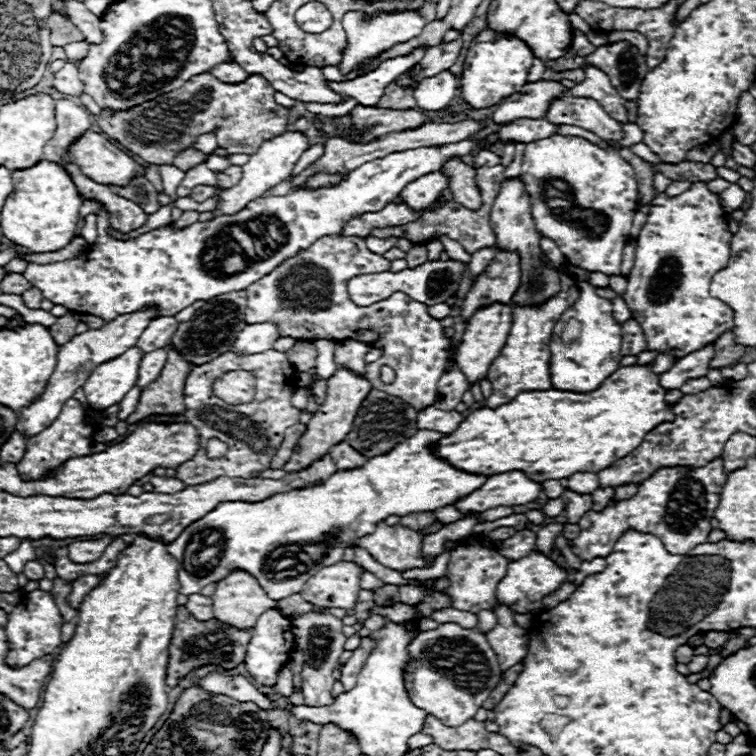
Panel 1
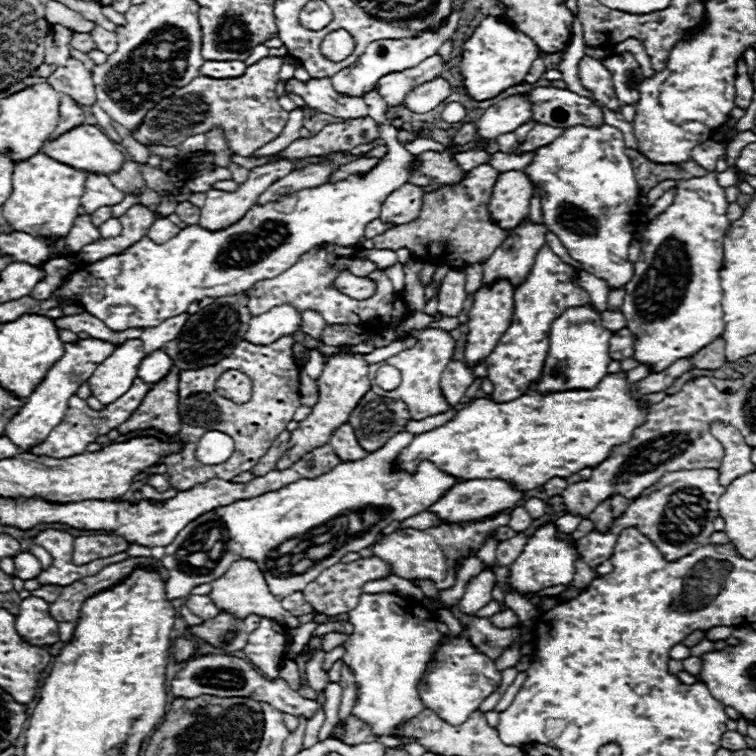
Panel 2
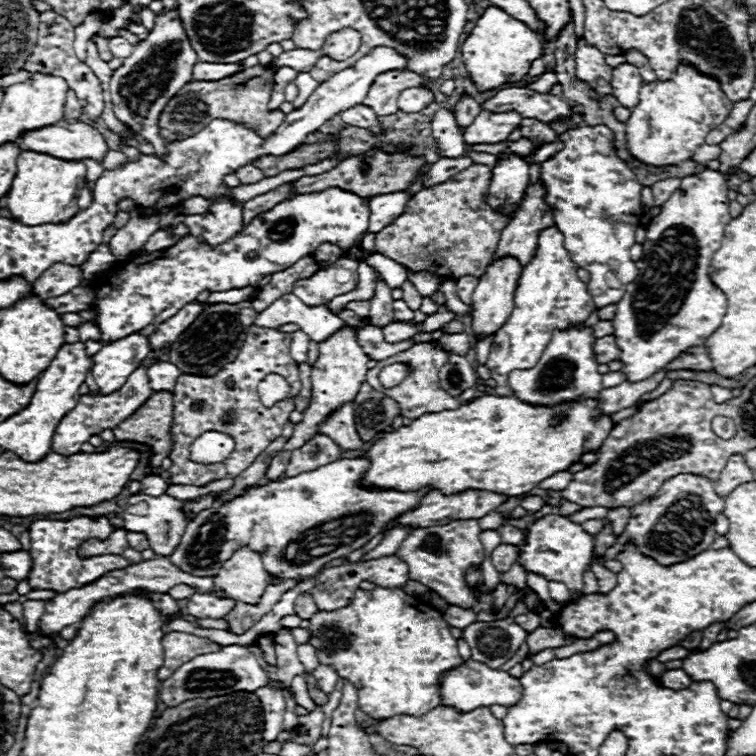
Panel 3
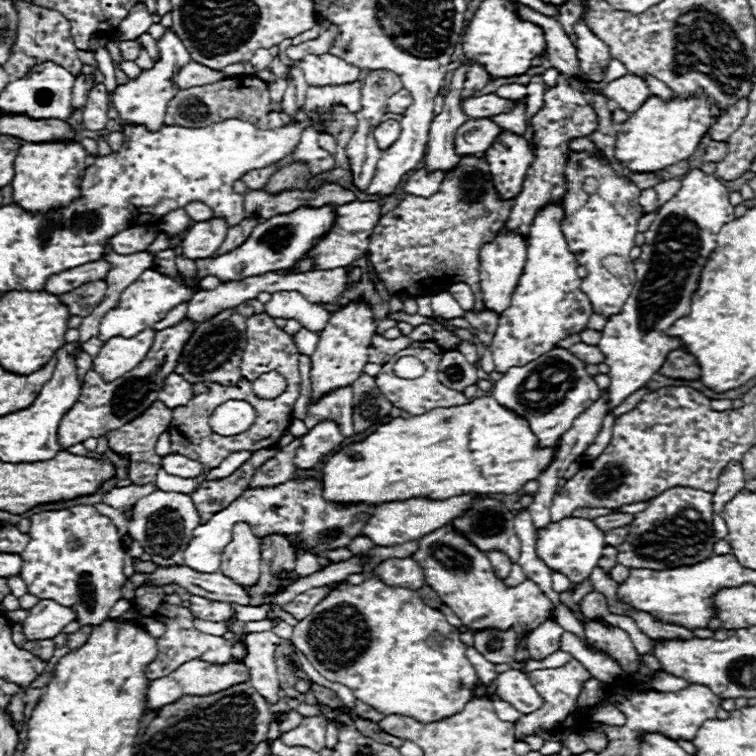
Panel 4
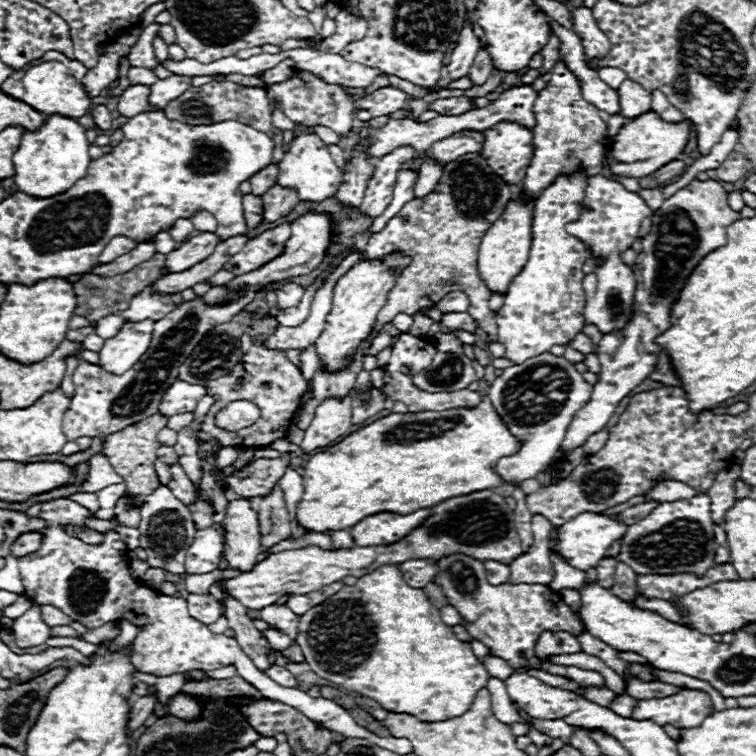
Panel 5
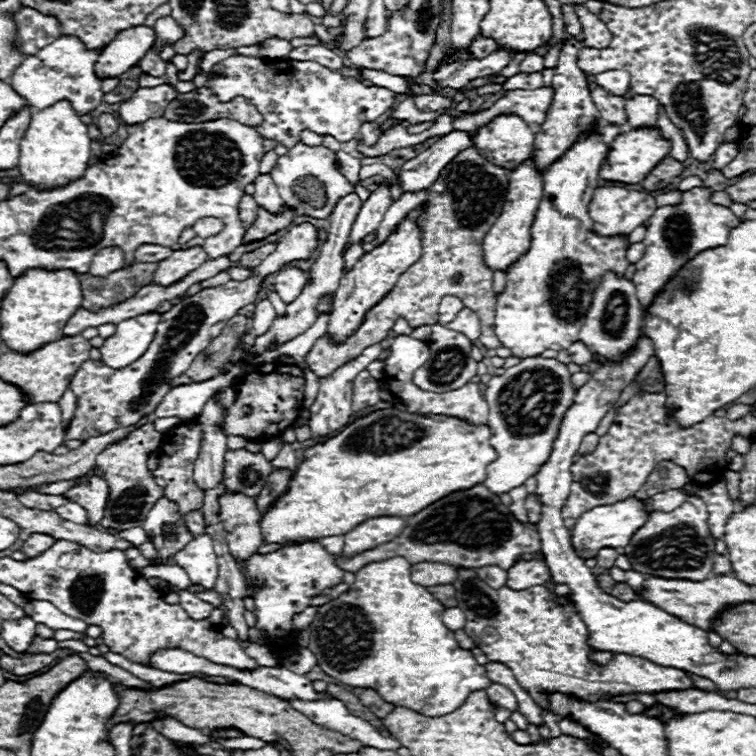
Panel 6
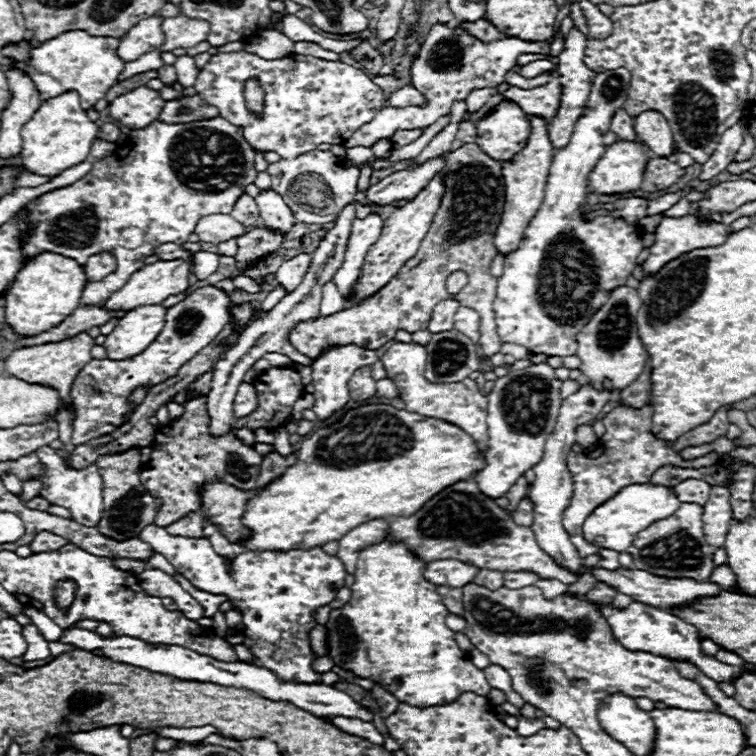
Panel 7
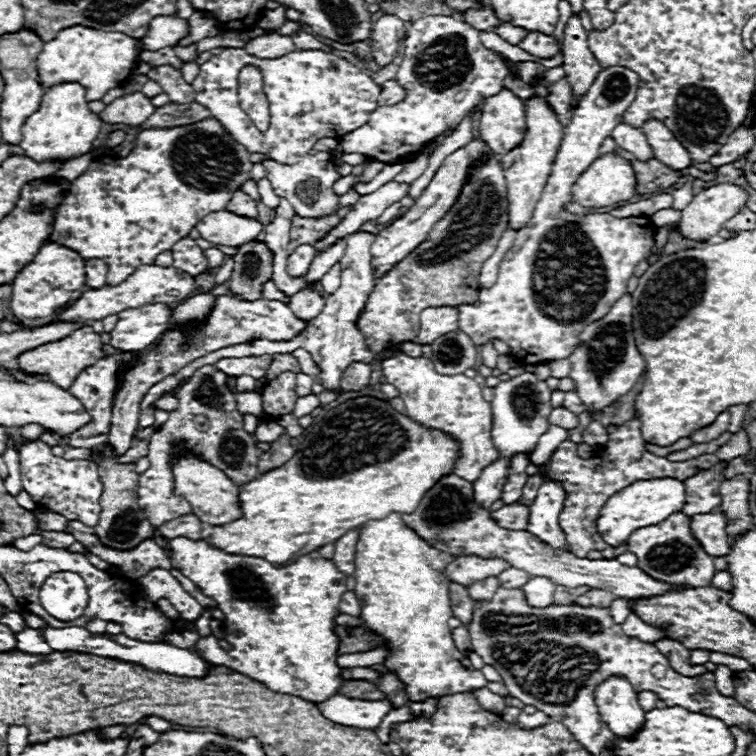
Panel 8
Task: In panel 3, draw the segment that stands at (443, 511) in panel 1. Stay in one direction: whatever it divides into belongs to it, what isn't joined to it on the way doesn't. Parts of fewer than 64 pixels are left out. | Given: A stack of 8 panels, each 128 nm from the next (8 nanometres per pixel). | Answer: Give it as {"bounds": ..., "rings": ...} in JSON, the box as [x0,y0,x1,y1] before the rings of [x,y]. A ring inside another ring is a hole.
{"bounds":[364,524,410,560],"rings":[[[396,524],[394,528],[390,528],[384,536],[384,540],[374,548],[370,550],[368,554],[364,554],[364,560],[366,558],[380,558],[380,556],[388,556],[388,554],[394,554],[396,548],[400,546],[400,540],[404,540],[404,536],[410,534],[410,528],[402,526],[402,524]]]}

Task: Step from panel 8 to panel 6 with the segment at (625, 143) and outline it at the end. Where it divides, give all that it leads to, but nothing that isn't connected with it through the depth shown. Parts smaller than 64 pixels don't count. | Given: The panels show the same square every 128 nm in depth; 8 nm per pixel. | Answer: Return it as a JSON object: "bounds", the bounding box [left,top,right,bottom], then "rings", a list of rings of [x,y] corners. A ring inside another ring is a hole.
{"bounds":[588,74,626,124],"rings":[[[588,74],[588,88],[592,94],[592,100],[596,108],[600,110],[602,120],[612,124],[626,124],[626,112],[624,112],[624,96],[616,96],[600,88],[594,80],[594,76]]]}

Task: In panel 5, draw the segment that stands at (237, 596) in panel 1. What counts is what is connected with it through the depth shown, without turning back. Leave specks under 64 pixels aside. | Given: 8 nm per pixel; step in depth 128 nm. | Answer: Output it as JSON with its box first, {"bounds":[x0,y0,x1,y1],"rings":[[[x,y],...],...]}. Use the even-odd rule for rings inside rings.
{"bounds":[224,500,260,572],"rings":[[[248,500],[228,502],[224,546],[224,558],[228,566],[240,572],[250,572],[258,562],[258,554],[260,554],[260,528],[256,510],[250,508]]]}

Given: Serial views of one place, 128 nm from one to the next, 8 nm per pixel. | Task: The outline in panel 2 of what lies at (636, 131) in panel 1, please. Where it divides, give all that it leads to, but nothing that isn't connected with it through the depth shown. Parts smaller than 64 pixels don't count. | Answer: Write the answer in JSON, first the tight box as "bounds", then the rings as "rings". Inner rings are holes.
{"bounds":[524,124,640,288],"rings":[[[608,124],[600,128],[572,126],[554,142],[534,150],[532,162],[524,168],[530,182],[540,188],[546,228],[560,238],[586,272],[606,280],[610,288],[624,286],[632,278],[634,266],[628,262],[628,246],[640,208],[640,190],[630,158],[624,154],[622,136],[618,128]]]}

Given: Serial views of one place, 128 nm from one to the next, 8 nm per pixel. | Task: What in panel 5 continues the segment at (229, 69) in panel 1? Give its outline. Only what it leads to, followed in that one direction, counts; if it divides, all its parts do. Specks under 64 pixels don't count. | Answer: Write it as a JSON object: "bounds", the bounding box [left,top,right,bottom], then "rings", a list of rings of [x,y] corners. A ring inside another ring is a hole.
{"bounds":[150,74,192,110],"rings":[[[172,74],[170,78],[158,80],[156,84],[150,86],[152,88],[150,104],[154,106],[154,110],[162,110],[170,100],[184,94],[190,86],[192,86],[192,76],[176,76],[176,74]]]}

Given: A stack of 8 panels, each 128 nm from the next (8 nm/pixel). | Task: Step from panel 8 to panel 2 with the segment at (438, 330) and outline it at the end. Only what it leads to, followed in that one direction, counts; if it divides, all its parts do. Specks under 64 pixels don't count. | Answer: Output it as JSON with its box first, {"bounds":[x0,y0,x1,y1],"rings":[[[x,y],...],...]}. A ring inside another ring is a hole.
{"bounds":[466,264,482,294],"rings":[[[472,264],[466,268],[466,294],[474,294],[482,284],[482,264]]]}

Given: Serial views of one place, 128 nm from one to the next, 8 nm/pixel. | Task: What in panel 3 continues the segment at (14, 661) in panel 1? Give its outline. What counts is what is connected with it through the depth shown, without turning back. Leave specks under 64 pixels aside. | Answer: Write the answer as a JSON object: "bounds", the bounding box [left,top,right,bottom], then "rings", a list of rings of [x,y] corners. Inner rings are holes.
{"bounds":[22,600,46,636],"rings":[[[26,600],[22,606],[24,606],[26,630],[28,630],[28,632],[32,632],[32,634],[42,636],[38,622],[40,622],[40,616],[44,614],[44,610],[46,610],[46,602],[42,602],[42,600]]]}

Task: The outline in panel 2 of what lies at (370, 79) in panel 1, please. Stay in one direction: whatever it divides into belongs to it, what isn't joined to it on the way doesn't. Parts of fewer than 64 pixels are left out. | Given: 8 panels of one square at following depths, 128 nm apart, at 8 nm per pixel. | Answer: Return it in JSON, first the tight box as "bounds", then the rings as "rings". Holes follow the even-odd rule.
{"bounds":[52,88,414,332],"rings":[[[372,88],[370,92],[366,92],[366,96],[362,96],[364,102],[368,104],[368,114],[376,120],[382,122],[382,130],[380,130],[380,138],[384,142],[388,142],[388,154],[368,172],[368,174],[352,174],[346,180],[338,180],[338,182],[326,182],[322,186],[316,188],[304,188],[298,192],[292,192],[288,196],[282,196],[276,202],[268,202],[268,204],[254,204],[246,216],[242,220],[238,220],[236,224],[222,228],[222,230],[206,230],[198,224],[194,226],[186,226],[178,236],[170,238],[164,244],[156,244],[152,242],[148,236],[144,236],[140,242],[132,244],[130,248],[126,248],[120,254],[114,256],[106,256],[94,264],[84,264],[82,268],[78,268],[76,272],[72,272],[66,282],[52,292],[54,298],[58,300],[74,300],[78,306],[82,306],[88,314],[100,318],[110,330],[114,332],[122,332],[126,328],[146,328],[146,326],[156,326],[160,322],[164,322],[170,316],[178,316],[182,312],[186,312],[188,304],[202,300],[206,296],[210,298],[220,298],[220,296],[230,296],[230,294],[240,294],[246,292],[248,288],[252,288],[252,284],[264,280],[264,278],[272,278],[284,270],[288,270],[298,256],[302,256],[304,252],[312,250],[318,244],[356,244],[362,246],[364,244],[364,228],[368,222],[372,222],[374,218],[380,216],[382,212],[382,204],[384,200],[398,190],[402,184],[408,182],[408,176],[412,174],[412,164],[414,164],[414,156],[396,140],[396,128],[390,126],[390,122],[386,120],[386,102],[384,98],[376,92],[376,88]]]}

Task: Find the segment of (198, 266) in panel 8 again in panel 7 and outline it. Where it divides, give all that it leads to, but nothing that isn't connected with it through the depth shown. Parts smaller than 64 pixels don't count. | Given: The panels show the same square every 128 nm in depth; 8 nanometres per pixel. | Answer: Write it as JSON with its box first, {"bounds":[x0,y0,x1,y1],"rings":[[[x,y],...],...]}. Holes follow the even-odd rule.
{"bounds":[154,244,192,260],"rings":[[[160,244],[154,250],[154,256],[158,256],[160,260],[176,260],[176,258],[192,256],[192,254],[186,252],[186,250],[182,250],[182,246],[178,246],[178,244]]]}

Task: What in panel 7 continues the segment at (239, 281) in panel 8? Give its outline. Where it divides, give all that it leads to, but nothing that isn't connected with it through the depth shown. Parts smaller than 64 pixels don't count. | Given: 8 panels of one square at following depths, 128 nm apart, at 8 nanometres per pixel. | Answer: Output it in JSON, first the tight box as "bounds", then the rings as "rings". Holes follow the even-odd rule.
{"bounds":[238,228,284,268],"rings":[[[252,228],[248,234],[238,238],[238,266],[244,268],[248,262],[258,260],[260,256],[266,256],[280,248],[284,236],[280,230],[270,228]]]}

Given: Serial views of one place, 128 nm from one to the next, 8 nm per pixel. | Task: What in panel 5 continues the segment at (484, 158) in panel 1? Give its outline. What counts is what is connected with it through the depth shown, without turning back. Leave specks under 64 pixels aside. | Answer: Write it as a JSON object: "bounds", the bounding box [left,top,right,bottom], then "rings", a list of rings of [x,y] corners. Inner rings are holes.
{"bounds":[372,170,418,232],"rings":[[[412,170],[400,172],[400,176],[398,176],[398,180],[396,180],[396,188],[394,188],[392,202],[388,204],[386,212],[374,220],[372,232],[378,232],[380,228],[384,228],[384,224],[386,224],[392,216],[396,216],[408,200],[414,198],[414,184],[416,184],[416,180],[418,180],[418,176],[416,176]]]}

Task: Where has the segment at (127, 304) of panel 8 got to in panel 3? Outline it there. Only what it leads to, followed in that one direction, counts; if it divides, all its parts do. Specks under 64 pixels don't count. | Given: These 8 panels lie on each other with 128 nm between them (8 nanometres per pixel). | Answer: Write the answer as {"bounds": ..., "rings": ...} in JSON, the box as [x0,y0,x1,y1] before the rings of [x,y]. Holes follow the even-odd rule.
{"bounds":[186,196,244,244],"rings":[[[220,196],[212,200],[206,214],[186,216],[186,226],[190,228],[192,236],[200,236],[200,240],[208,244],[222,244],[240,232],[242,228],[242,210],[244,202],[228,200]]]}

